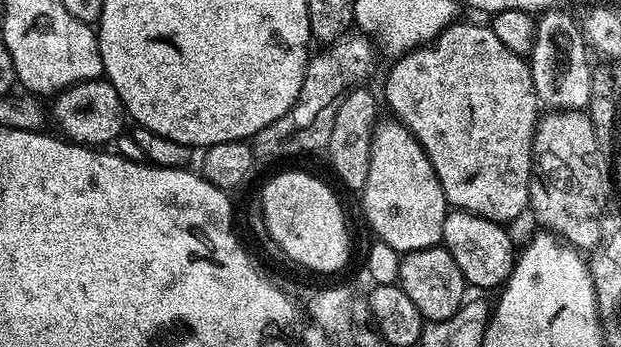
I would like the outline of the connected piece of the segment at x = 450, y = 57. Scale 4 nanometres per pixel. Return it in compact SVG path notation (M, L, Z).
M453 21L449 27L444 28L432 40L430 45L418 47L415 51L409 51L408 54L397 58L393 62L396 64L389 71L388 80L384 83L384 99L388 102L389 109L396 114L393 116L403 123L422 145L422 149L432 163L434 173L442 185L444 196L448 199L449 204L453 208L469 211L478 217L486 217L495 223L508 225L512 222L512 219L525 214L529 210L528 187L531 185L533 175L532 141L538 120L538 112L536 113L538 100L536 90L532 84L532 68L525 56L510 53L510 49L506 49L506 45L502 45L502 41L498 41L498 37L494 37L491 26L484 24L483 27L480 23L460 22Z

